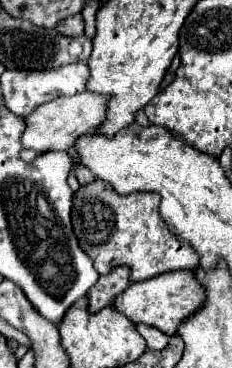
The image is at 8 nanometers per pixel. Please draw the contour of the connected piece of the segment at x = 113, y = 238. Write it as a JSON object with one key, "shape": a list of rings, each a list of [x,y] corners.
{"shape":[[[95,180],[81,186],[73,200],[73,232],[83,252],[93,260],[99,274],[109,274],[117,266],[131,268],[131,282],[141,282],[173,270],[195,270],[199,254],[179,242],[159,214],[159,194],[135,192],[117,194],[113,186]]]}

